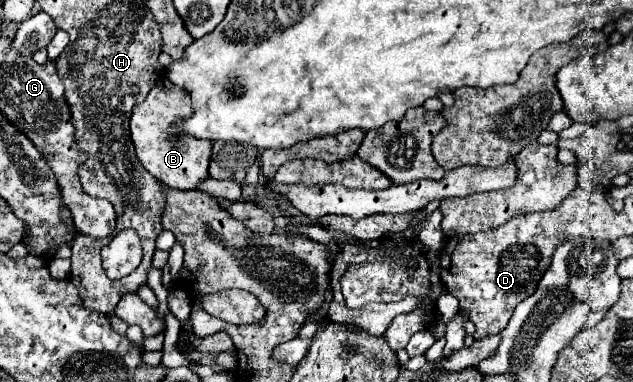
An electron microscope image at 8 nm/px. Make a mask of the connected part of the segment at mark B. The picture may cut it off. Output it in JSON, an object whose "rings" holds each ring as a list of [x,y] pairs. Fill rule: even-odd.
{"rings":[[[160,76],[160,80],[150,90],[146,100],[134,106],[130,118],[132,142],[142,166],[162,184],[180,190],[194,190],[196,184],[208,176],[208,158],[212,150],[212,144],[208,140],[184,140],[172,136],[170,132],[172,120],[188,116],[192,112],[190,108],[192,108],[190,96],[182,88],[174,86],[166,76]]]}

